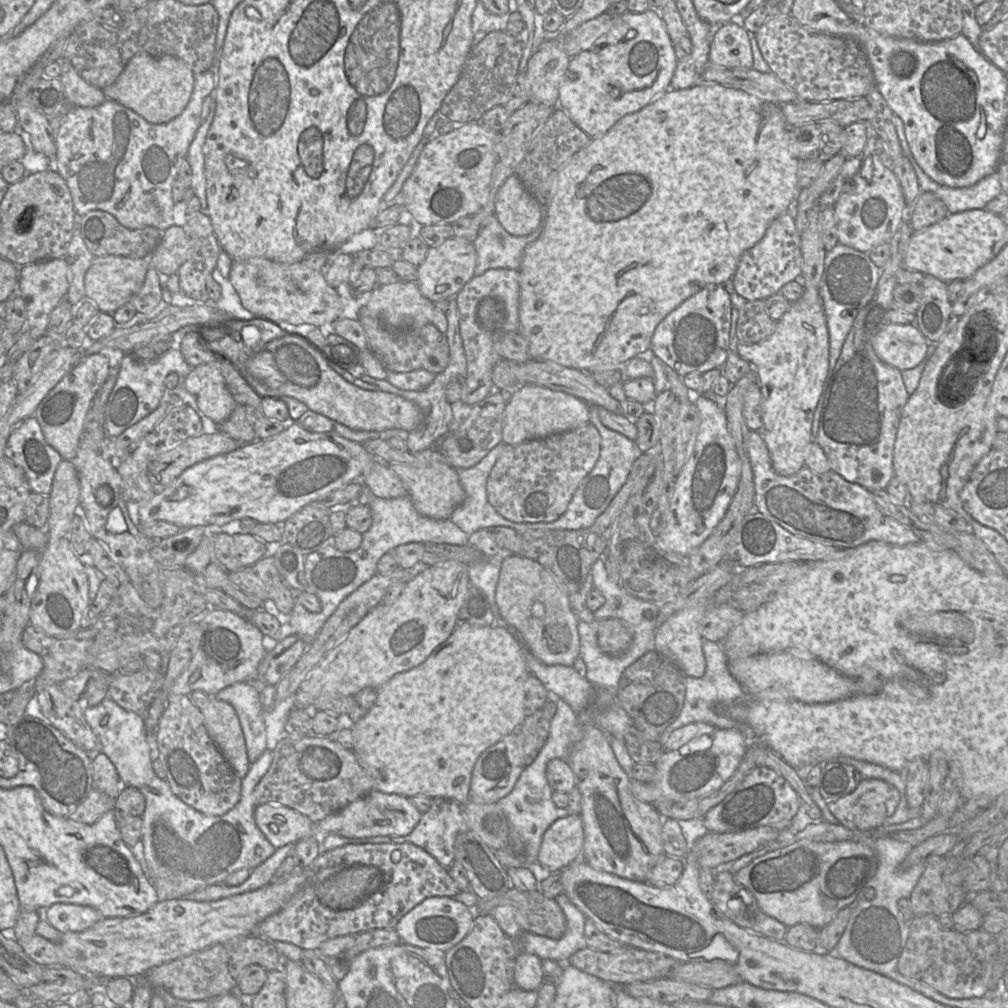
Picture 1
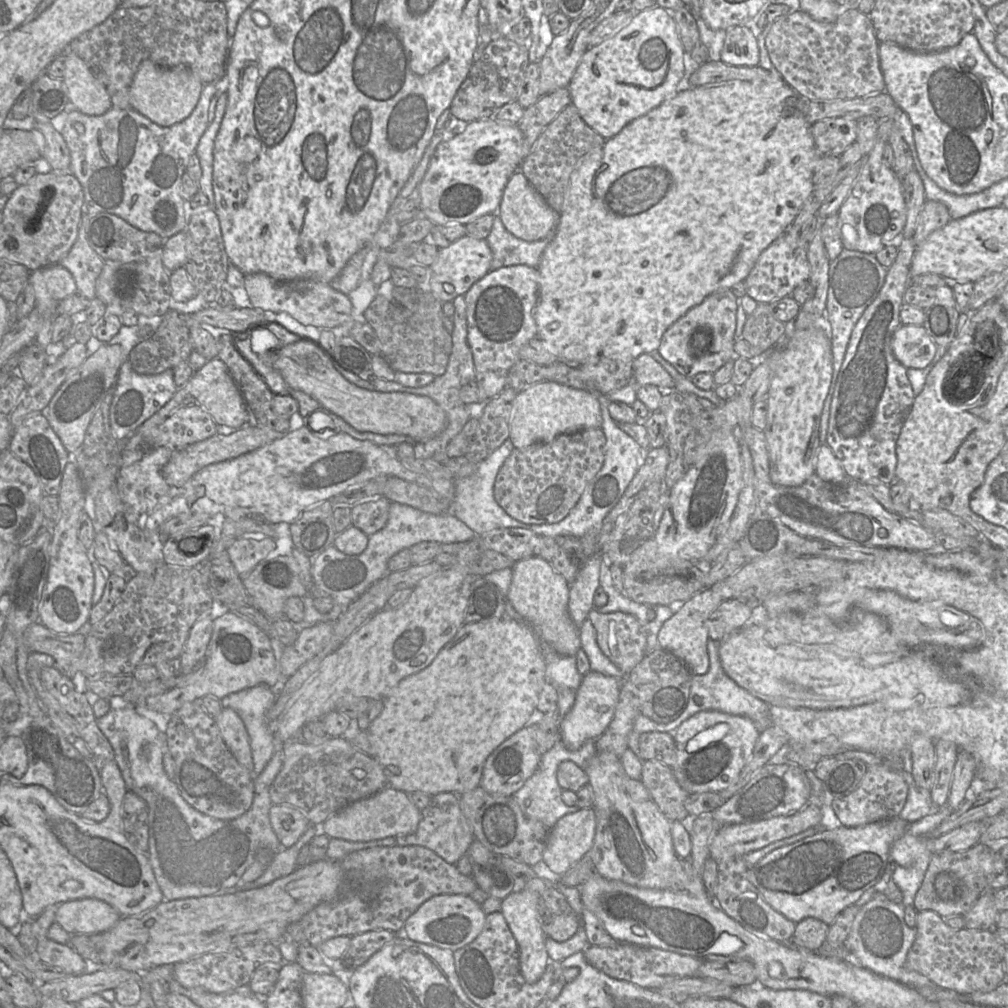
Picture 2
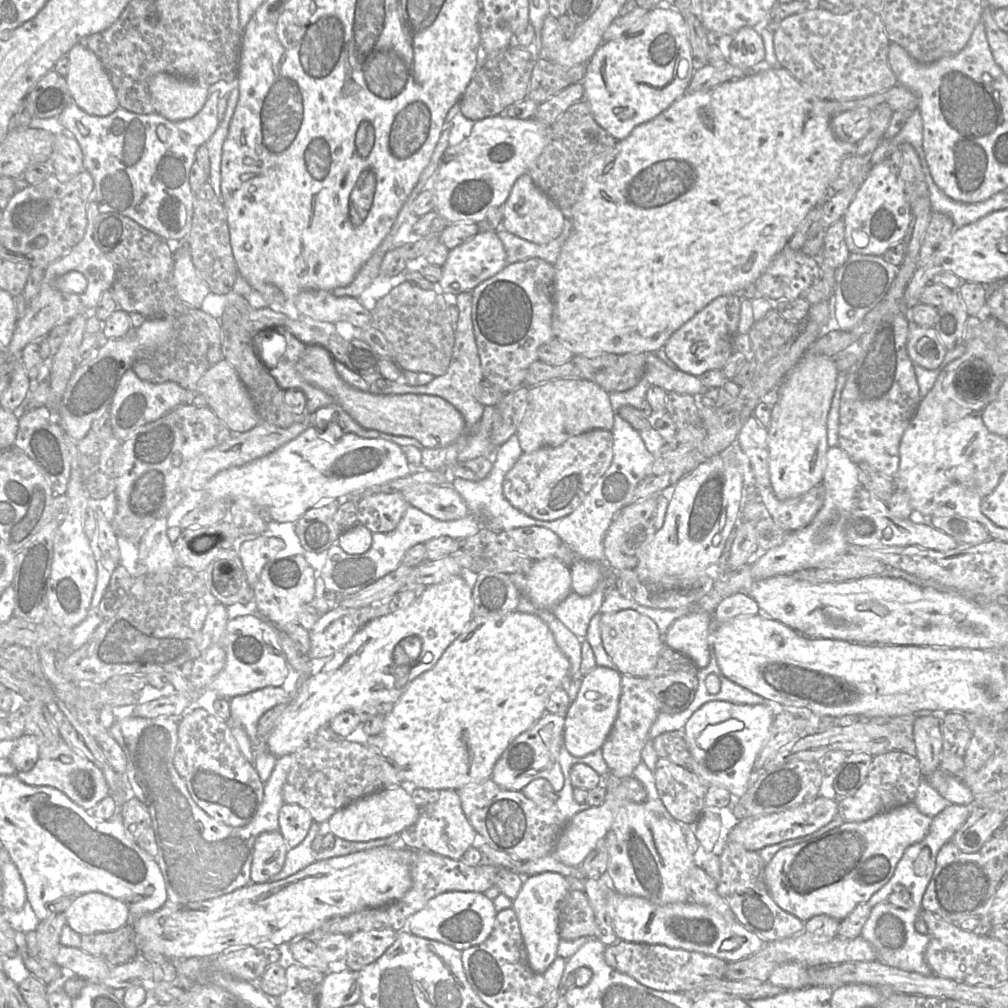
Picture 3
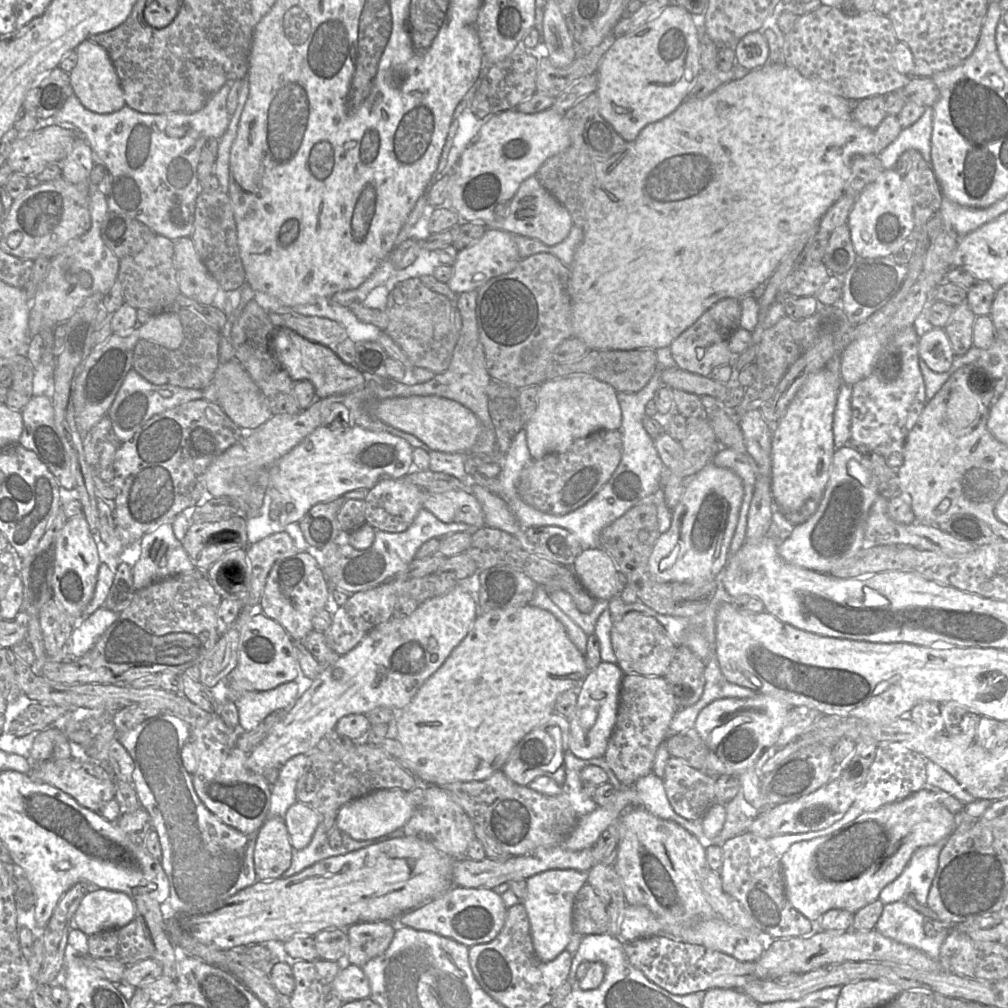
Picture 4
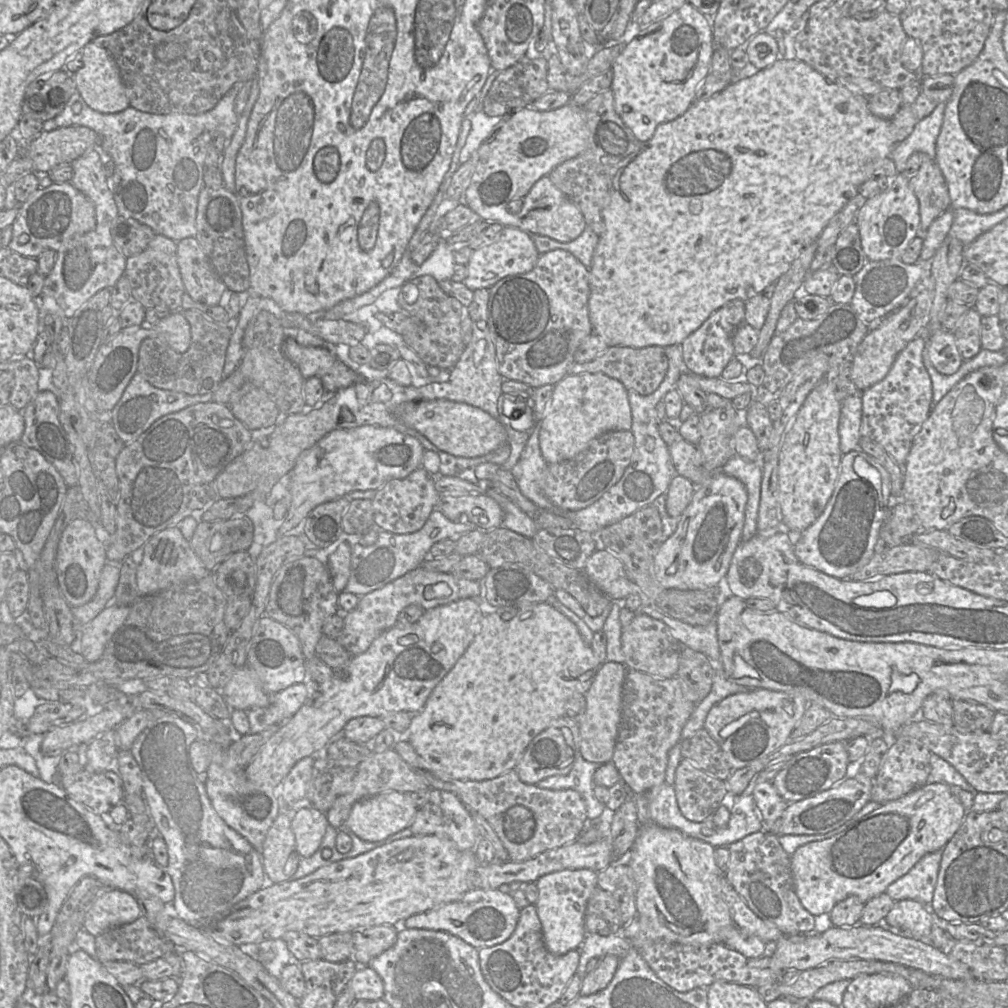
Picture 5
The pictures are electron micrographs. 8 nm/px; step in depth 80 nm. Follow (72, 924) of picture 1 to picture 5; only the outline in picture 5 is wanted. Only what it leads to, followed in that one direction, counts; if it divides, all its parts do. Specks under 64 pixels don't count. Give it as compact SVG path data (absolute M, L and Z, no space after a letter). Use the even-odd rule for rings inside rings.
M110 889L101 893L87 911L83 930L96 937L114 927L132 923L140 916L141 910L134 895Z

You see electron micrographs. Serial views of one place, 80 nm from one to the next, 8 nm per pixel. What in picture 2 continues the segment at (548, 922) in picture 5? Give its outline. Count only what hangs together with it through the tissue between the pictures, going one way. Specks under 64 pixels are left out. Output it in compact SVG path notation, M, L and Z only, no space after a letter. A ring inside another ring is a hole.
M534 877L524 882L522 888L516 888L515 892L501 900L500 912L503 914L519 947L520 971L527 983L535 983L544 974L549 965L549 956L545 946L547 935L542 927L540 915L540 899L545 890L555 886L545 879Z

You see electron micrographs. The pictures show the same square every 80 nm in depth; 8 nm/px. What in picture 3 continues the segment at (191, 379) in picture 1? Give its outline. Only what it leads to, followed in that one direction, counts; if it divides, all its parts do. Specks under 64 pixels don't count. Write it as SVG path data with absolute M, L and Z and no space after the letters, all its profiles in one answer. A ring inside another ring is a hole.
M224 359L209 367L198 381L196 391L205 397L207 406L215 412L232 433L247 432L262 422L247 388L234 367Z

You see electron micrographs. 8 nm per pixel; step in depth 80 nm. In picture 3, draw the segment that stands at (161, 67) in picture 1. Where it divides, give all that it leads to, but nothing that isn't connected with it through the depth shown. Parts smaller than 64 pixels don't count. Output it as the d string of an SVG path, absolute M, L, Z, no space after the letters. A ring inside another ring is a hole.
M158 73L149 82L155 113L170 121L194 117L203 108L208 89L194 79Z

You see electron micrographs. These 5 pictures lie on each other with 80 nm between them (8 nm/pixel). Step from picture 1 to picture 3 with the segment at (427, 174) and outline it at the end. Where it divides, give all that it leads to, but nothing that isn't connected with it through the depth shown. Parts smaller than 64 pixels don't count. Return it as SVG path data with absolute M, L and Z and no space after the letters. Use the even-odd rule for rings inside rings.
M504 115L486 117L474 122L470 135L458 145L448 146L438 168L431 178L435 209L450 224L457 222L477 223L483 220L491 208L502 207L509 197L515 181L526 174L541 154L550 135L550 126L534 118L515 119Z

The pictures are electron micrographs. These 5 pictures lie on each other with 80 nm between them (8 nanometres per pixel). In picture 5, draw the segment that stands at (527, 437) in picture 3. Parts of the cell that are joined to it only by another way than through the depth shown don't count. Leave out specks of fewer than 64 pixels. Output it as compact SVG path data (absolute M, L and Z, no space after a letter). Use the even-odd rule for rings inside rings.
M602 373L567 375L554 385L549 412L536 423L539 426L540 451L548 464L574 459L600 435L631 430L628 390L618 380Z

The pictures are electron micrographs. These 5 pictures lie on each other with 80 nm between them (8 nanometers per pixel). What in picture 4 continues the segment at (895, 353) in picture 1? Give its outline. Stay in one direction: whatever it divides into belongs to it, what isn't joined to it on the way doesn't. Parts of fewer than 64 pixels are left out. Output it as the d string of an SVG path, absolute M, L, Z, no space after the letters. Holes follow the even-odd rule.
M933 327L919 337L918 354L936 373L947 372L955 357L946 332L938 327Z

